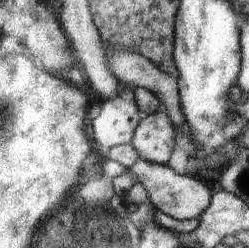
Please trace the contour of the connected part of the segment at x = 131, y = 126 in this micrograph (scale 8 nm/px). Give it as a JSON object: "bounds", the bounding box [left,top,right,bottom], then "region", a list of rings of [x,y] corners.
{"bounds":[92,95,141,148],"region":[[[132,95],[107,98],[100,108],[99,116],[92,121],[95,144],[108,148],[129,144],[141,120]]]}

